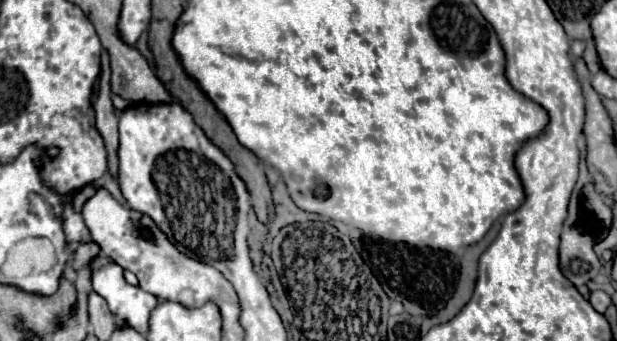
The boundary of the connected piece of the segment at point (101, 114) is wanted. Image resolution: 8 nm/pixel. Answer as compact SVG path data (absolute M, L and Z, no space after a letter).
M102 53L102 75L100 75L100 91L94 103L96 113L96 129L100 131L106 153L108 153L108 171L112 177L118 177L118 121L122 111L118 111L110 101L110 67L108 53Z

